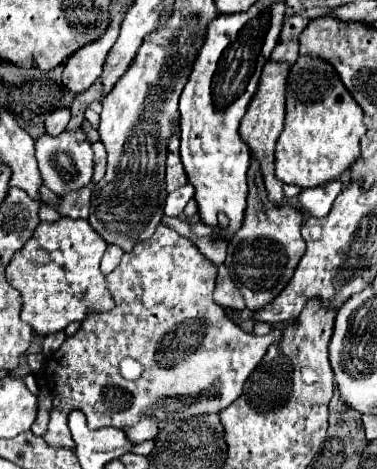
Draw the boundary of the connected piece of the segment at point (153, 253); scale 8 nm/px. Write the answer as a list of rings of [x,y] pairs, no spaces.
[[[159,224],[155,234],[137,244],[137,248],[133,248],[133,252],[123,254],[121,264],[107,276],[107,282],[111,284],[111,294],[115,300],[115,308],[107,310],[107,312],[89,312],[89,316],[81,322],[81,328],[65,338],[65,342],[61,344],[61,348],[57,352],[53,352],[47,360],[45,360],[45,376],[49,380],[53,380],[53,408],[51,408],[51,420],[49,420],[49,430],[43,436],[45,442],[53,448],[74,448],[69,426],[67,426],[67,418],[69,412],[73,410],[81,410],[87,416],[87,422],[91,428],[101,428],[101,426],[115,426],[121,428],[127,434],[127,440],[131,440],[133,444],[141,444],[145,440],[151,440],[157,436],[159,426],[173,422],[173,420],[185,420],[191,416],[199,416],[199,414],[209,414],[209,412],[221,412],[223,408],[227,408],[233,400],[237,400],[243,392],[243,384],[249,378],[249,374],[255,370],[255,366],[259,364],[259,360],[265,356],[267,348],[271,344],[275,344],[275,340],[279,340],[281,330],[275,328],[271,330],[271,334],[267,336],[249,336],[247,332],[241,332],[241,328],[237,328],[223,312],[223,308],[213,300],[213,290],[215,290],[215,278],[217,278],[217,266],[213,262],[209,262],[195,246],[191,240],[179,236],[173,228],[169,228],[167,224]]]

